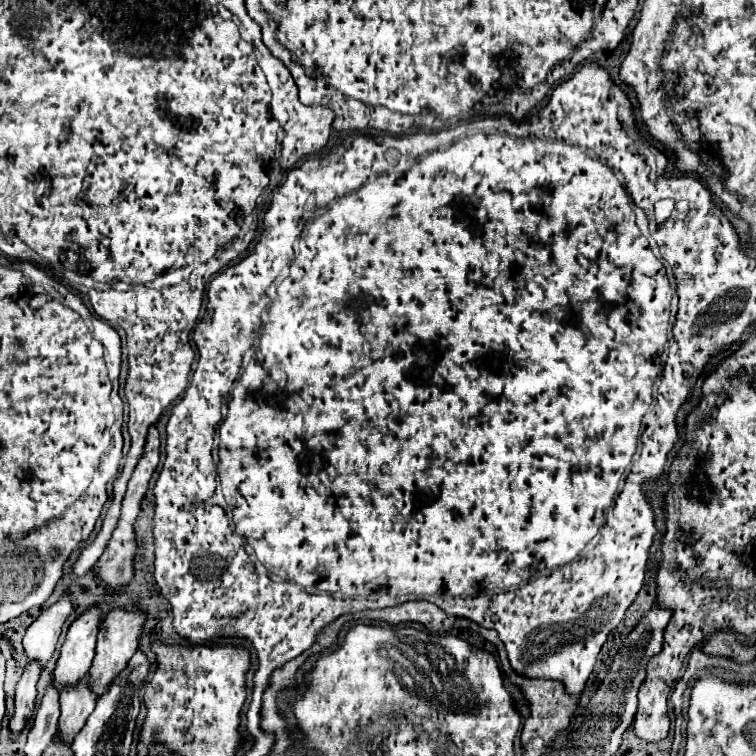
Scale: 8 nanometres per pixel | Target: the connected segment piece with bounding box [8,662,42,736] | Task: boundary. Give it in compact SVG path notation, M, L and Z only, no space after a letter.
M30 662L16 686L16 710L14 716L10 718L10 732L16 736L18 732L24 730L26 722L32 718L34 714L34 704L36 704L36 682L40 678L40 668L36 666L36 662Z

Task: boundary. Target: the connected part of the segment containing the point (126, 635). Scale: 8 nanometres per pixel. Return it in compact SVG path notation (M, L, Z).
M114 608L106 616L106 620L100 624L98 642L96 642L96 656L94 656L94 662L90 668L90 676L88 676L88 686L92 692L96 692L96 698L100 698L112 686L112 680L116 680L116 676L126 668L132 654L138 650L138 638L142 634L144 620L146 620L144 612Z

